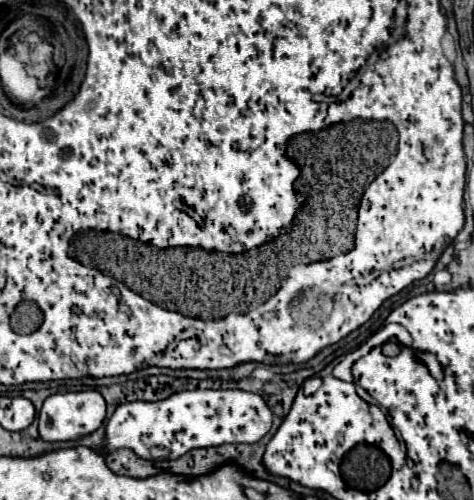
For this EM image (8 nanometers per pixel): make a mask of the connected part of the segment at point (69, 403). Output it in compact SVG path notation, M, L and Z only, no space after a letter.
M71 391L55 393L45 399L39 411L39 435L45 441L69 441L93 433L105 419L105 399L99 391Z

